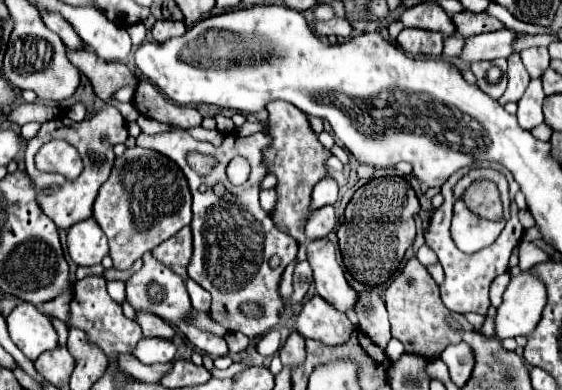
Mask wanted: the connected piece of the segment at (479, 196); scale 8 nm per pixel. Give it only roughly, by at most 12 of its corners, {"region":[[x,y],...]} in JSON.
{"region":[[477,181],[465,201],[487,219],[501,219],[495,183]]}

